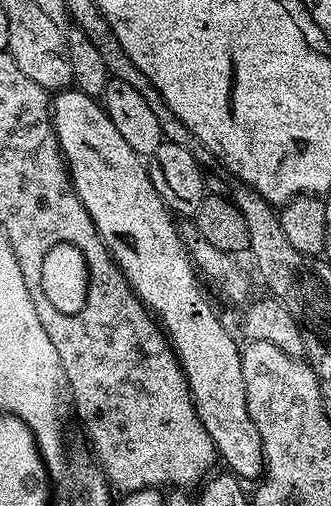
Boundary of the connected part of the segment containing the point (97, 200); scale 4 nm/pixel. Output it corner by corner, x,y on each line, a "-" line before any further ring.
75,89
58,91
51,100
50,110
52,128
56,131
56,140
68,168
68,178
72,180
72,187
82,201
86,213
90,213
90,221
94,221
100,240
112,254
112,260
124,275
124,280
132,286
132,292
152,312
156,322
167,335
172,350
176,352
176,360
184,369
198,417
206,433
210,433
210,441
214,441
217,456
237,479
259,480
266,471
264,446
258,433
258,425
254,425
254,417
250,417
250,409
246,405
246,389
240,364
241,348
236,347
231,333
224,328
215,305
208,300
208,295
200,284
201,276
184,240
181,239
181,228
176,228
176,223
172,220
175,219
173,212
169,211
162,201
158,189
154,189
154,181
150,181
145,160
138,153
134,153
130,145
126,145
122,133
114,129
114,121
110,121
103,106
93,96

